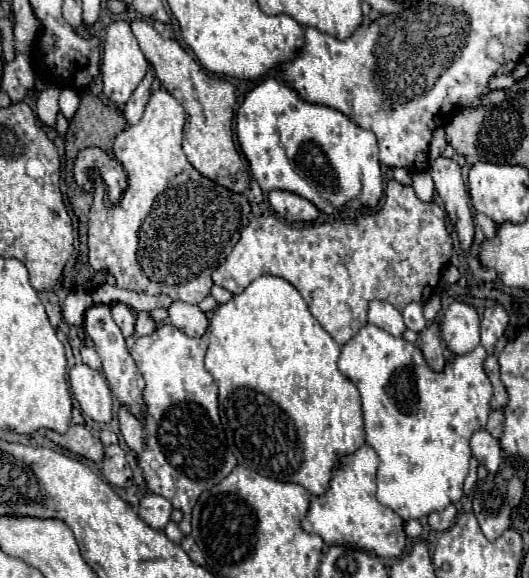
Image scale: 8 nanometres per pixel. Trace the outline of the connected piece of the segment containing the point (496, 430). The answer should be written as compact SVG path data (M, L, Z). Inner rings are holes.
M492 410L490 412L490 418L488 418L488 424L486 424L486 430L500 440L502 436L502 430L504 430L504 412L502 410Z

